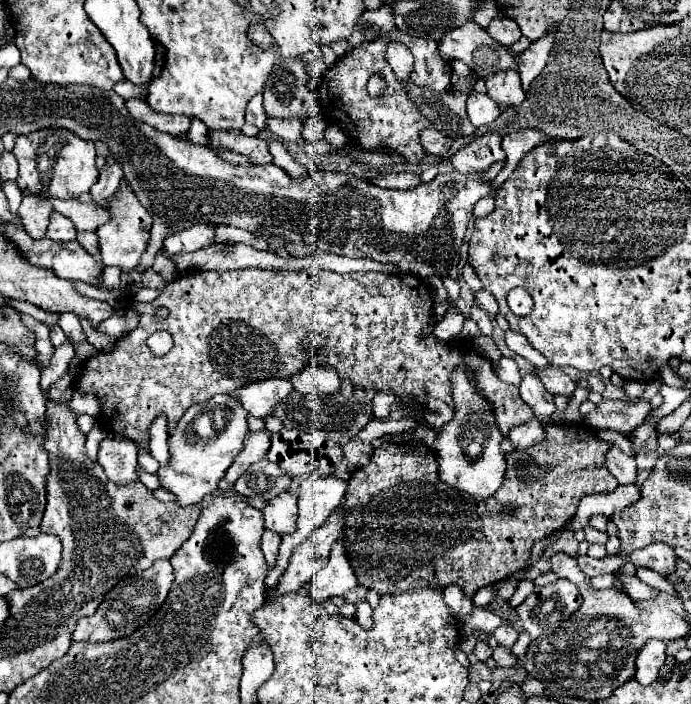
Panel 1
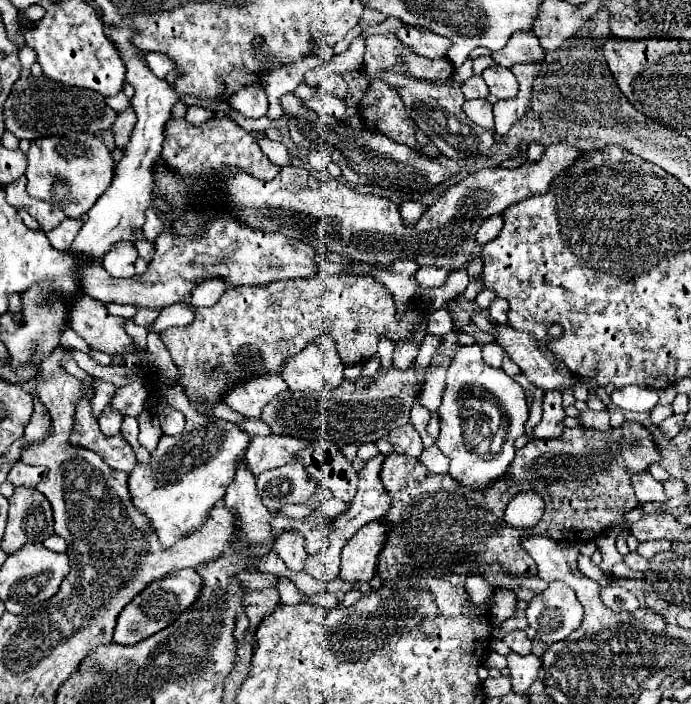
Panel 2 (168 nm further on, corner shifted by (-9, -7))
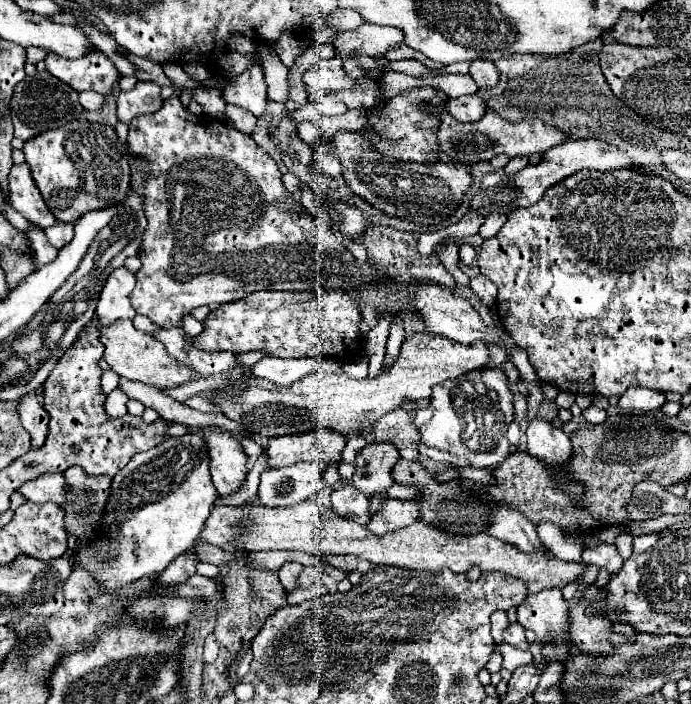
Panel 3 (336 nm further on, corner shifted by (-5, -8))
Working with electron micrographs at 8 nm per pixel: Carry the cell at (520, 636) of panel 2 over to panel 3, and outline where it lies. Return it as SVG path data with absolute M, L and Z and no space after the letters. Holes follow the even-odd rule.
M512 623L506 631L504 631L504 641L516 649L528 649L530 643L524 637L524 629L518 623Z

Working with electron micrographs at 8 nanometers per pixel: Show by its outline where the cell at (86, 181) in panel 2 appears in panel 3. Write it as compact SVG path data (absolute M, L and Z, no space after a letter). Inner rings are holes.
M76 119L54 131L28 139L22 151L42 199L58 221L74 223L88 211L124 201L128 193L128 151L120 145L114 127Z

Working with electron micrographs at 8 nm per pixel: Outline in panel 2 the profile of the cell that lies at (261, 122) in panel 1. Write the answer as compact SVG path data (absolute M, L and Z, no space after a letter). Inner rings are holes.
M256 84L256 88L242 88L228 102L234 110L242 112L246 118L260 118L268 112L268 98L264 94L264 86Z

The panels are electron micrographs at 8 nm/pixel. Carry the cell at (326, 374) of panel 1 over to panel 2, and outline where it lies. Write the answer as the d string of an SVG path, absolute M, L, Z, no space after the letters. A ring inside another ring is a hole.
M330 336L310 342L304 352L288 358L280 370L290 390L332 390L342 382L344 364Z

